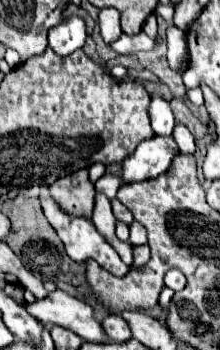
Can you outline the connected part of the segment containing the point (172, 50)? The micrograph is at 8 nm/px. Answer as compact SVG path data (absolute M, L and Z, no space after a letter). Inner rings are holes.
M169 25L169 29L167 29L167 61L175 71L179 71L179 67L181 67L185 49L187 49L185 33L181 29Z

